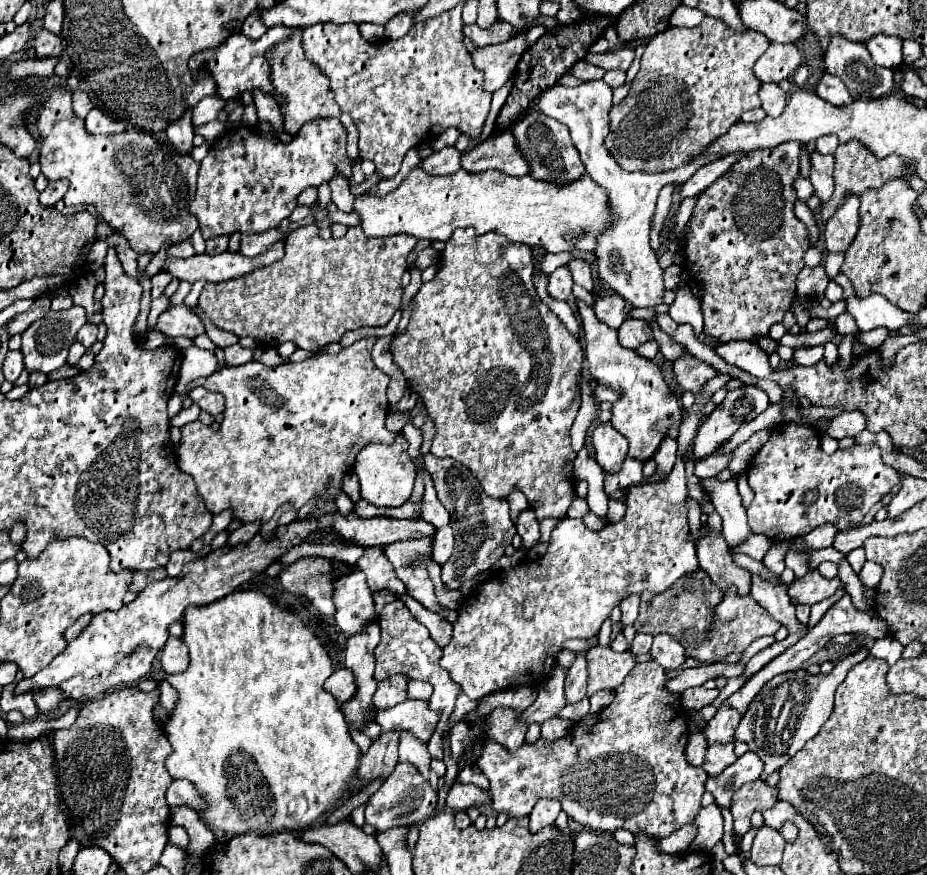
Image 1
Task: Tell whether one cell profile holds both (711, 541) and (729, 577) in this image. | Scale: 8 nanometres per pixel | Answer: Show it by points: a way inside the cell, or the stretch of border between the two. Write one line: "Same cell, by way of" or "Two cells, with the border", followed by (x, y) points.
Same cell, by way of (718, 559)

